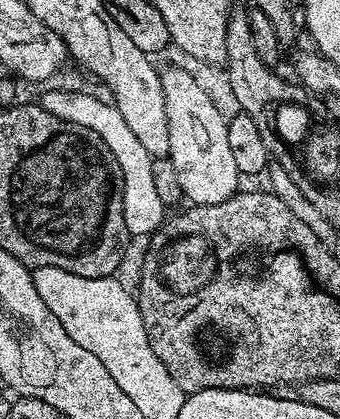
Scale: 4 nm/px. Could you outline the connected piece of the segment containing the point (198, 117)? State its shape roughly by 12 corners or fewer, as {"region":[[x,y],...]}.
{"region":[[179,66],[160,73],[169,152],[197,206],[240,189],[229,118]]}

